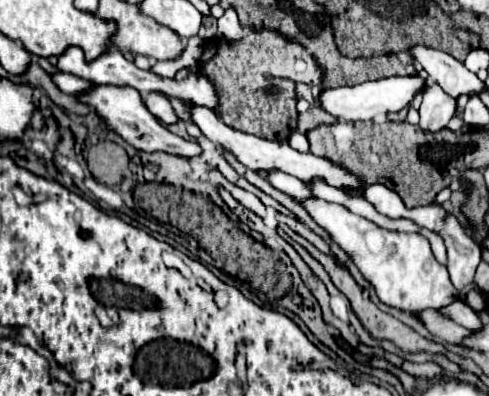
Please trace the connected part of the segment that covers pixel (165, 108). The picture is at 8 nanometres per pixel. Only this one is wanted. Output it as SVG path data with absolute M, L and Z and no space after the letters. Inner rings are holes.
M148 93L148 95L144 97L144 103L146 103L148 111L150 111L156 119L160 119L162 123L176 123L176 121L178 121L178 117L176 117L170 101L166 99L166 95L162 95L162 93Z

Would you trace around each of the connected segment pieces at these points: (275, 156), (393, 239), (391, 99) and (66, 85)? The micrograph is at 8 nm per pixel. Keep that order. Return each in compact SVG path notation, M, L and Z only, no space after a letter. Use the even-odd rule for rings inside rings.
M184 103L184 107L188 109L190 113L190 119L192 123L196 123L200 127L200 131L214 143L220 143L222 147L230 149L230 153L248 169L278 169L278 171L284 171L284 173L290 173L302 181L310 181L312 177L324 177L330 185L334 187L362 187L362 181L348 173L346 169L334 165L332 161L324 159L324 157L316 157L316 155L310 155L310 153L300 153L300 151L294 151L288 143L278 143L278 141L266 141L266 139L260 139L260 137L254 137L254 135L248 135L248 133L242 133L242 131L236 131L228 125L222 123L222 119L218 119L218 115L204 107L204 105L194 105L194 103Z
M316 197L304 199L300 205L332 237L332 241L338 243L346 255L350 255L364 279L376 289L376 295L382 303L402 311L418 313L424 309L444 307L450 303L450 299L458 299L458 289L450 283L446 267L434 259L430 243L424 235L386 231L376 223L350 213L342 205Z
M404 75L404 77L386 77L386 79L378 79L378 81L366 81L366 83L352 85L352 87L328 87L328 89L314 91L314 97L320 103L320 107L324 111L328 111L330 115L334 115L336 119L378 121L378 119L384 119L384 115L388 115L392 111L400 111L400 109L412 105L416 93L424 93L426 89L428 89L428 85L426 85L424 77Z
M56 71L50 75L54 85L64 91L64 93L70 93L70 95L76 95L76 93L82 93L82 91L88 91L92 87L90 81L86 79L78 79L76 75L70 75L70 73L62 73L62 71Z

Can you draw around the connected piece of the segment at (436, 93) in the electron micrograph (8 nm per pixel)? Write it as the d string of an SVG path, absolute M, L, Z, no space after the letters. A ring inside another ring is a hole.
M430 83L430 91L424 93L418 113L420 113L418 127L422 131L440 131L456 115L456 101L448 97L442 91L442 87Z

